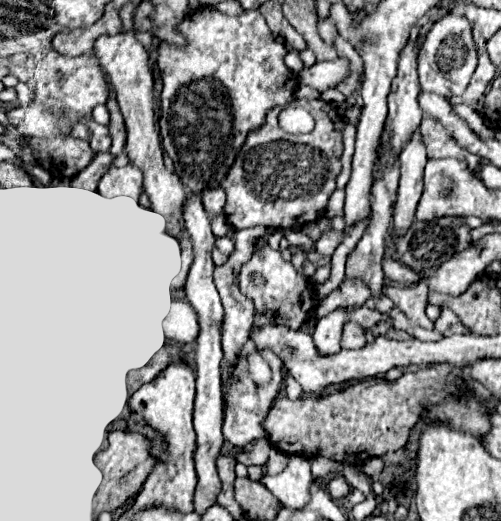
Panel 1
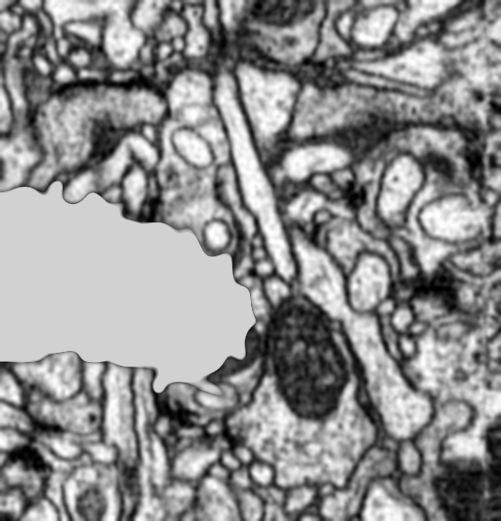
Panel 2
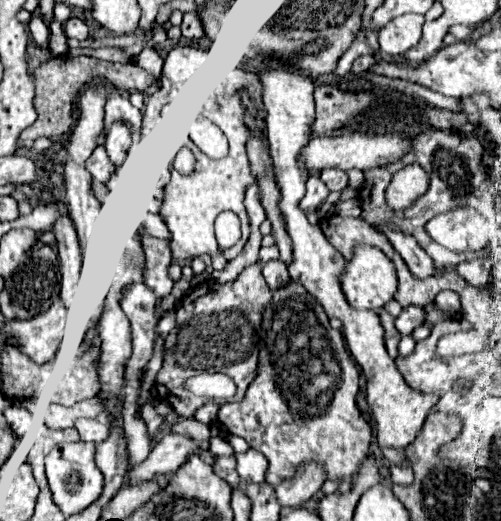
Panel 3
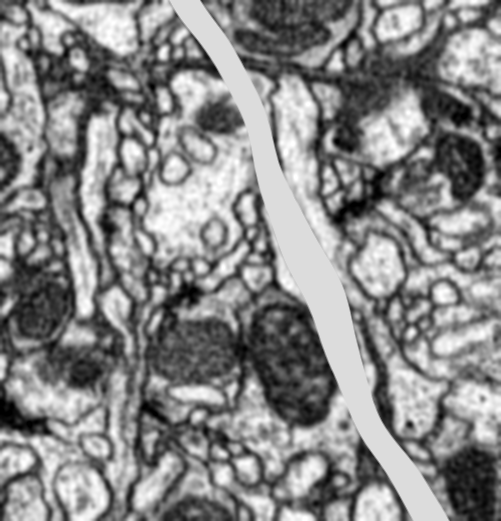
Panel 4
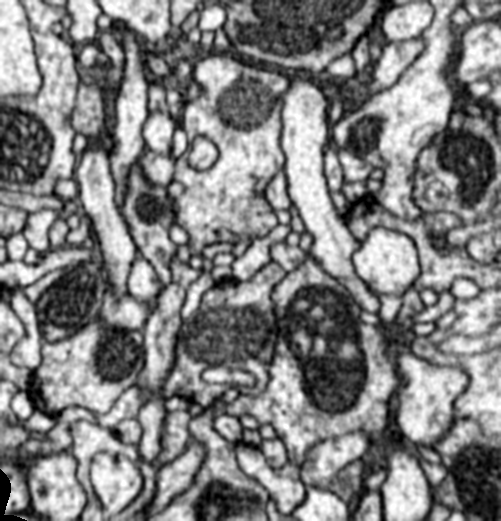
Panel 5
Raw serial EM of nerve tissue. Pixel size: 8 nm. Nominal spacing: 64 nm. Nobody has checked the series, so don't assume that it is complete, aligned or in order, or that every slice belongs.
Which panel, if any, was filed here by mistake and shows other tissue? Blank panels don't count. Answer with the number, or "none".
none

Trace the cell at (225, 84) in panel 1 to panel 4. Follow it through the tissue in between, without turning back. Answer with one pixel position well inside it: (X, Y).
(297, 397)

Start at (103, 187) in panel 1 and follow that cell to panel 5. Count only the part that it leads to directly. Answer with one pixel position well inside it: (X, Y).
(388, 261)

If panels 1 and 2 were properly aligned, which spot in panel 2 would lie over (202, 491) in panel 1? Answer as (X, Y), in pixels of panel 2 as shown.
(213, 15)

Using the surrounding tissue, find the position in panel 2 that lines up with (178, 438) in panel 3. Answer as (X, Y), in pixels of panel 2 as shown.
(191, 453)

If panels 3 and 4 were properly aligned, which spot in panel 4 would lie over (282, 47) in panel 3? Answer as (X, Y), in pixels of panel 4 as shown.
(279, 39)

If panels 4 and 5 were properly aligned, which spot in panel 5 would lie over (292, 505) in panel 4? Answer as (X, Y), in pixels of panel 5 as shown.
(320, 492)

